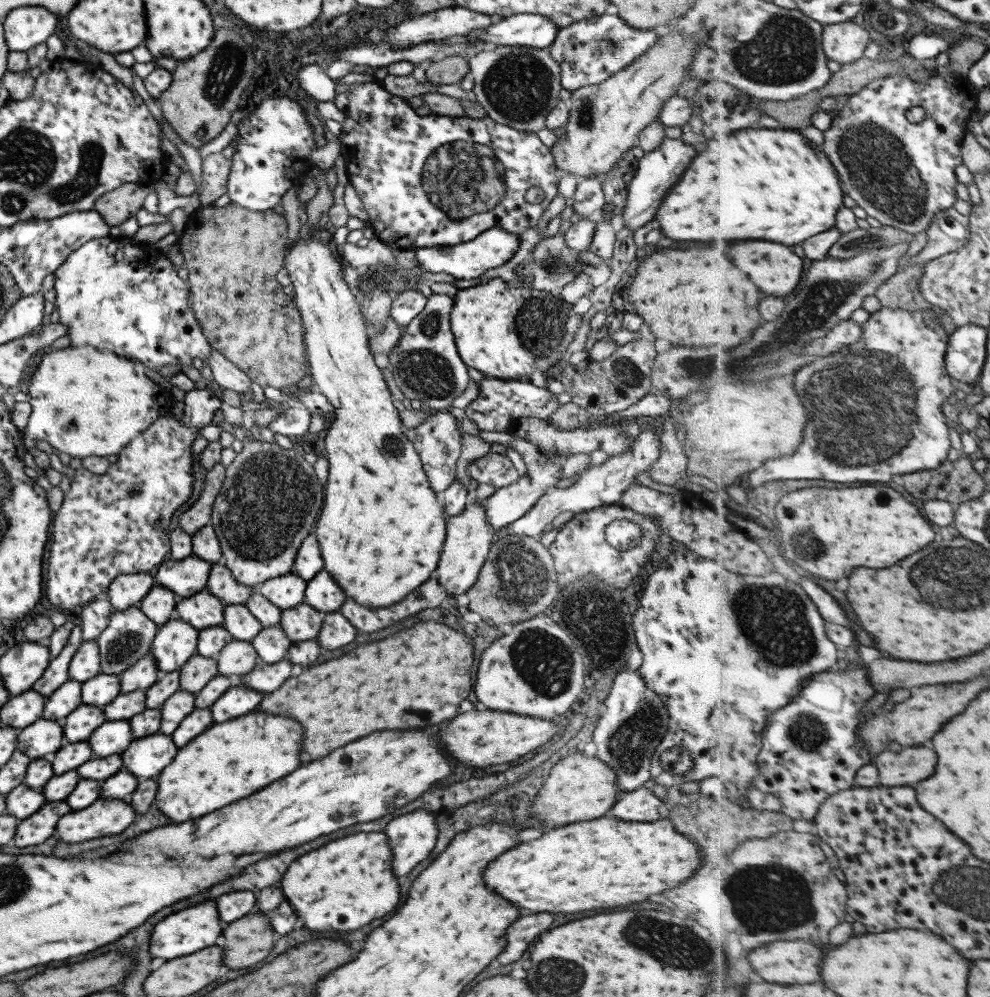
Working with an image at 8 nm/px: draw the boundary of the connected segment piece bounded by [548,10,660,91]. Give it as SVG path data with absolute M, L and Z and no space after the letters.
M609 10L599 16L572 22L569 26L558 29L548 52L561 70L560 87L573 91L605 81L609 75L617 73L639 55L647 52L659 38L654 28L639 30L627 26L614 11Z

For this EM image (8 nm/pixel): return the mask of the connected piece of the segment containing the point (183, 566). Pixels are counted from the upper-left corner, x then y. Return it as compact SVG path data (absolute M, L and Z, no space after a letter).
M189 555L181 560L167 559L152 571L153 584L171 590L177 599L205 589L211 563Z

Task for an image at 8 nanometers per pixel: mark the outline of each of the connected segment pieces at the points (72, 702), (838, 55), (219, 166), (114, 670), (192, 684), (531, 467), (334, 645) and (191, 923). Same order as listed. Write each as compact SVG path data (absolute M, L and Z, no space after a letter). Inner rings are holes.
M73 680L61 684L49 697L45 698L40 718L61 723L72 710L82 704L80 687L81 683Z
M845 21L839 24L825 24L823 48L827 58L843 64L853 63L862 58L867 44L875 34L866 25Z
M221 152L209 154L202 158L203 188L199 188L200 207L213 206L213 201L226 193L228 173L232 160L223 158Z
M127 606L121 612L112 611L108 626L97 636L95 644L98 649L100 672L105 674L119 674L128 666L148 654L151 642L158 628L148 620L138 606Z
M193 654L183 666L180 666L178 690L195 694L215 675L217 675L215 657L209 658Z
M479 431L478 437L486 443L496 441L497 444L502 444L504 447L513 448L521 456L527 469L525 476L518 476L513 484L495 489L493 494L482 501L483 506L485 506L485 518L487 518L489 526L493 530L499 530L506 524L521 518L537 502L537 499L541 498L541 495L556 486L555 483L559 480L559 461L563 458L561 454L557 454L557 450L553 450L553 452L539 450L535 444L531 444L527 439L515 437L509 432Z
M338 611L325 613L315 638L318 648L335 650L349 644L355 636L355 628Z
M205 902L193 908L185 908L179 910L175 914L165 916L161 922L155 924L151 938L149 938L149 956L151 958L163 958L163 960L173 960L179 956L187 956L193 954L205 946L215 944L215 940L221 936L221 926L217 920L217 912L213 902Z

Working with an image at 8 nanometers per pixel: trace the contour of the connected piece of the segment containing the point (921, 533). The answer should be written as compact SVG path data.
M865 486L865 488L805 488L790 490L773 510L774 519L782 533L782 555L797 567L809 570L825 580L841 580L851 576L855 566L889 568L899 560L919 552L935 540L933 526L921 516L919 508L903 498L889 486Z

